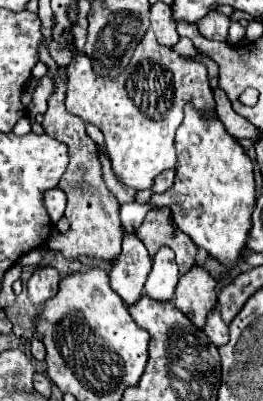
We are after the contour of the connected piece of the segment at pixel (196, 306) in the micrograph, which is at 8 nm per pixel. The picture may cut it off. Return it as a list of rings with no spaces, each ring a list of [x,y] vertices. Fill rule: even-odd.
[[[191,268],[191,272],[179,276],[179,284],[175,288],[173,304],[185,312],[185,316],[199,328],[205,326],[205,316],[217,304],[215,280],[205,268]]]

